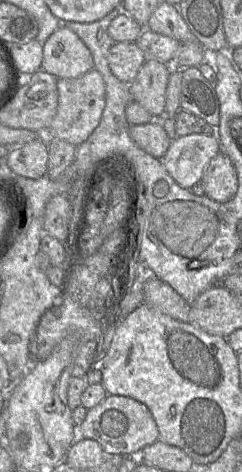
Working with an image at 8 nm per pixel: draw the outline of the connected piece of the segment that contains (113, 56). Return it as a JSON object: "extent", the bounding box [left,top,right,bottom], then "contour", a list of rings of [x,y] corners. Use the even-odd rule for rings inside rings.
{"extent":[108,42,146,83],"contour":[[[136,42],[114,43],[108,53],[108,64],[111,72],[120,81],[132,83],[146,56]]]}

